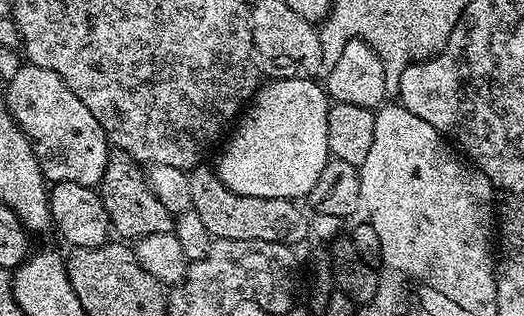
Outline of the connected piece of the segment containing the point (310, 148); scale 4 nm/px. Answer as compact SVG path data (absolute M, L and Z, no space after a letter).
M276 78L266 80L254 91L254 97L246 103L233 127L234 135L226 142L226 147L222 150L222 155L218 158L216 173L219 180L232 192L240 196L252 196L253 198L288 198L291 200L302 200L302 197L309 195L313 191L316 180L320 180L320 172L324 172L324 164L329 162L332 155L328 148L328 112L332 105L325 89L313 78Z

